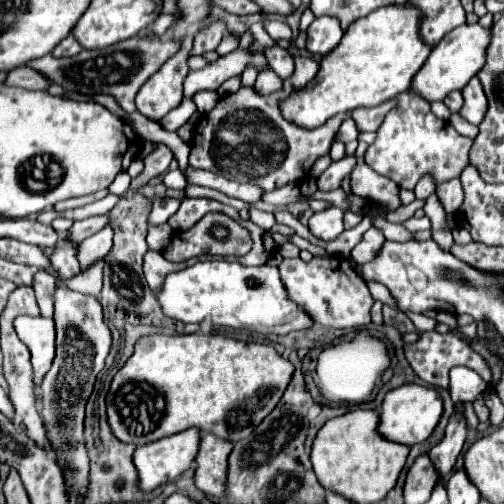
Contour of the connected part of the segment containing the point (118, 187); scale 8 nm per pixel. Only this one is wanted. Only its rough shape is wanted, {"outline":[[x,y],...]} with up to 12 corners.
{"outline":[[127,172],[117,174],[109,192],[123,194],[129,188],[131,176]]}

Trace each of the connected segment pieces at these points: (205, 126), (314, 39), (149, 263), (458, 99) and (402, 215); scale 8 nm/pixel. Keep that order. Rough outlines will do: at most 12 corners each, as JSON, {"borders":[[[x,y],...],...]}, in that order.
{"borders":[[[241,86],[195,126],[189,164],[263,192],[303,182],[347,114],[305,130],[279,92]],[[331,16],[307,28],[307,50],[325,56],[343,32]],[[147,252],[143,272],[149,288],[157,296],[161,280],[169,272],[187,264],[167,262],[157,252]],[[451,92],[443,102],[451,112],[459,112],[463,96]],[[416,199],[388,212],[391,223],[402,223],[423,208],[425,200]]]}

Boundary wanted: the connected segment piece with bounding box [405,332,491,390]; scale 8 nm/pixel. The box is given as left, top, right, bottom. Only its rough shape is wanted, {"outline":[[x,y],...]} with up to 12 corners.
{"outline":[[421,332],[405,344],[413,372],[449,390],[449,370],[467,364],[491,384],[489,362],[455,334]]}

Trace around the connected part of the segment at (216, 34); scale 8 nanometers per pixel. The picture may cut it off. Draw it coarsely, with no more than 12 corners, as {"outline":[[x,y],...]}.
{"outline":[[213,20],[195,32],[193,52],[215,50],[227,26]]}

